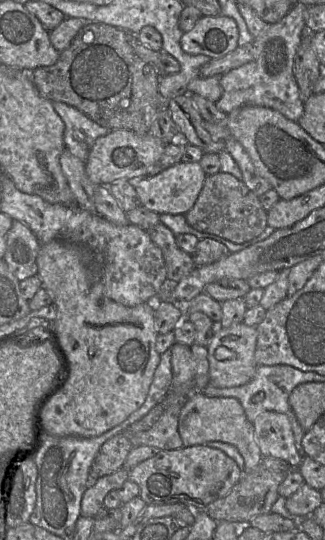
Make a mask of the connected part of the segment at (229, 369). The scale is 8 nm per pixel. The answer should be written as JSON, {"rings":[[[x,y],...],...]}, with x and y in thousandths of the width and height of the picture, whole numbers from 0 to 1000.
{"rings":[[[735,598],[662,615],[637,643],[643,713],[668,719],[708,719],[769,707],[794,680],[782,665],[788,631],[788,606],[760,604],[751,598]]]}

